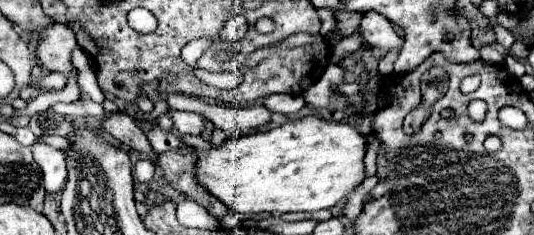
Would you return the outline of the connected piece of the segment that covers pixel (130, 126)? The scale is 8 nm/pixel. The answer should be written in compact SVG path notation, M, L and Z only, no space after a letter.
M115 112L103 118L103 130L119 140L125 148L139 150L145 154L153 154L153 148L145 136L145 132L135 124L135 120L123 112Z

